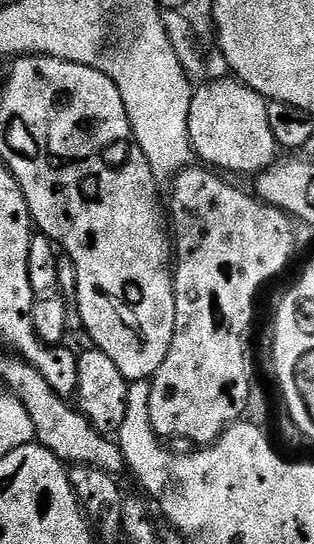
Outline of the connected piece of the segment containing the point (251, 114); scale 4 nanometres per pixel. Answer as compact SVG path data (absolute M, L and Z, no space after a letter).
M209 79L193 91L190 102L192 151L199 159L201 156L205 160L201 160L205 165L216 170L229 168L232 172L262 172L278 159L276 139L274 134L270 134L269 101L239 80L227 79Z

